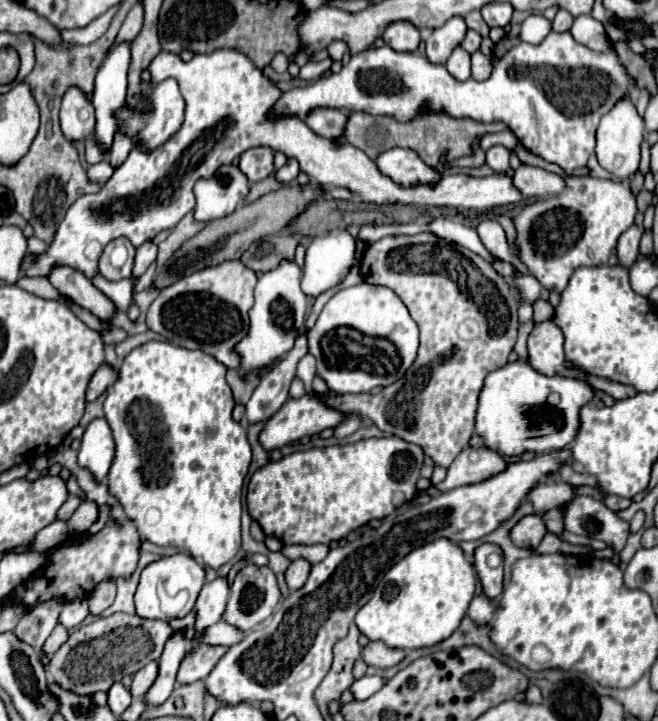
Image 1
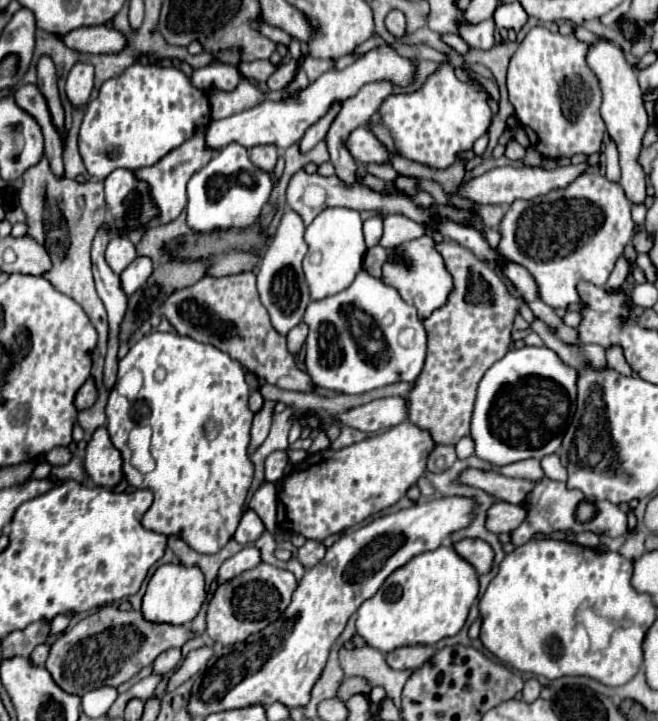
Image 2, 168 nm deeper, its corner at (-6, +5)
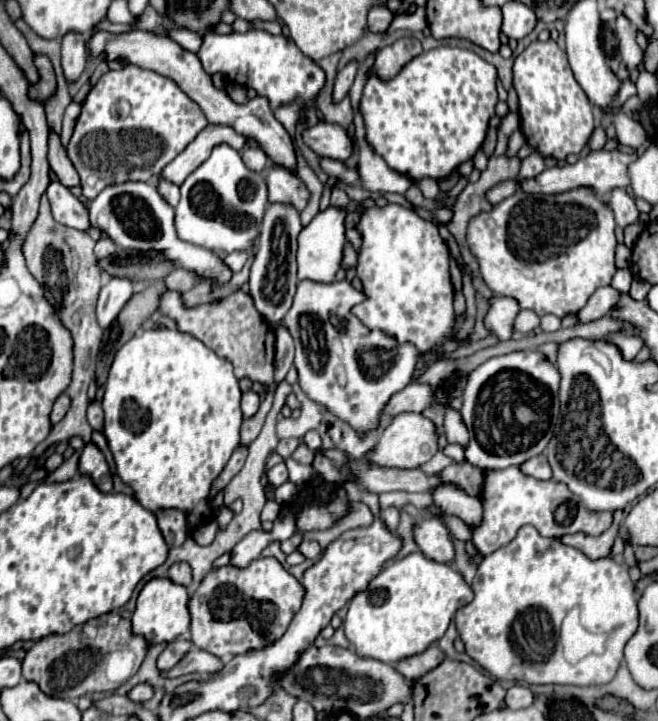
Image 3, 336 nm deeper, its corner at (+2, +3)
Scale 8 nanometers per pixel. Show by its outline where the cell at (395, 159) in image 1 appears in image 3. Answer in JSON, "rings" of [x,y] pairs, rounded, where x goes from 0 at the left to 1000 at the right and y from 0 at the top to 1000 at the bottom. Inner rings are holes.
{"rings":[[[483,169],[459,180],[459,194],[471,202],[483,216],[498,216],[523,225],[535,214],[535,194],[526,180],[511,172]]]}

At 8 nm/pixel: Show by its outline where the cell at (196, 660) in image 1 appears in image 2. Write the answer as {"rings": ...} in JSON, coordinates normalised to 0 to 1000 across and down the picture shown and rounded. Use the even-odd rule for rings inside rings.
{"rings":[[[319,893],[286,904],[286,910],[277,915],[274,926],[261,935],[261,940],[255,946],[255,957],[267,957],[274,949],[280,949],[283,943],[289,943],[295,935],[301,935],[304,929],[310,929],[313,921],[316,921],[316,915],[322,913],[322,907],[325,907],[325,899]]]}

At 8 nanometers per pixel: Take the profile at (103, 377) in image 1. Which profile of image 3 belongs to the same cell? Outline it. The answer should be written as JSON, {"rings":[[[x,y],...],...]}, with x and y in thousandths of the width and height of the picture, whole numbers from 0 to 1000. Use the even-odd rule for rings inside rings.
{"rings":[[[91,546],[91,549],[85,552],[85,558],[82,558],[82,563],[79,563],[76,585],[79,585],[79,588],[91,585],[91,583],[94,583],[94,577],[103,571],[103,566],[106,566],[106,552],[103,552],[100,546]]]}

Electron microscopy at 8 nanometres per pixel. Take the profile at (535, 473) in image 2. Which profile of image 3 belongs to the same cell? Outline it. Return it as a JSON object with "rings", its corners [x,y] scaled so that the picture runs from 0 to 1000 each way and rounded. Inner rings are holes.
{"rings":[[[827,630],[799,638],[790,649],[793,649],[793,655],[799,655],[802,660],[812,660],[818,666],[836,666],[839,663],[839,649],[836,649],[836,644],[833,644]]]}

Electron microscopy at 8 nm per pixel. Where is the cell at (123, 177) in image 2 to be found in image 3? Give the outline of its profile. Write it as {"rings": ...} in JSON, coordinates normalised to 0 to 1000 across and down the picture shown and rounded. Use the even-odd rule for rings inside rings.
{"rings":[[[191,252],[158,261],[146,277],[137,280],[137,311],[152,322],[161,322],[179,341],[207,350],[243,350],[267,372],[298,377],[310,388],[322,388],[325,397],[337,397],[353,386],[353,374],[331,352],[271,333],[264,316],[264,288],[228,252]]]}

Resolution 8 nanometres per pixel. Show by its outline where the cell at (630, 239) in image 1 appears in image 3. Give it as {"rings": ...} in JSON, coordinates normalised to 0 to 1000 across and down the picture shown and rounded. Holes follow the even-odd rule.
{"rings":[[[930,397],[921,399],[909,399],[897,416],[891,419],[891,424],[884,430],[875,433],[875,444],[878,449],[891,449],[891,447],[903,447],[915,438],[921,438],[927,433],[927,427],[942,416],[939,402],[933,402]]]}

